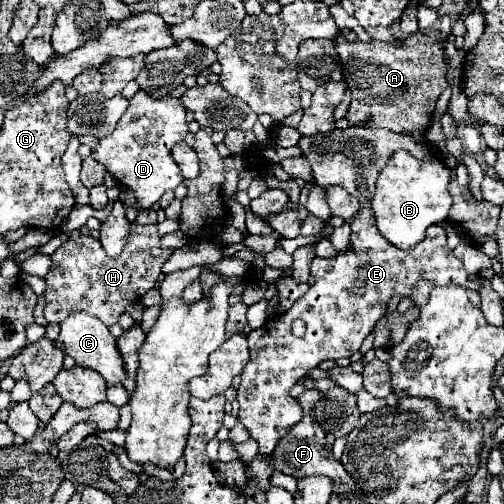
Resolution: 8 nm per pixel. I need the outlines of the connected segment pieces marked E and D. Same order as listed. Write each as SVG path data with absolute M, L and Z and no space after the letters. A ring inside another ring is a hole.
M370 207L360 209L350 227L352 235L344 253L338 253L334 259L312 259L316 281L308 293L288 313L270 317L260 329L248 335L250 361L242 371L242 383L238 387L238 419L248 427L252 439L260 443L262 455L270 455L278 439L302 419L298 401L288 395L290 387L310 369L318 367L322 359L350 357L360 351L362 341L384 315L388 301L396 293L410 295L414 305L422 307L434 287L450 283L466 285L468 281L464 265L448 249L446 233L438 225L430 225L424 241L410 249L398 249L382 239ZM294 319L306 323L306 335L302 339L292 335Z
M138 91L130 99L126 113L116 123L116 129L98 139L98 145L92 149L92 159L102 163L120 185L130 187L136 193L138 207L150 209L166 191L176 189L184 181L176 161L170 155L170 149L188 133L184 117L186 109L180 99L172 95L152 99L144 91Z

